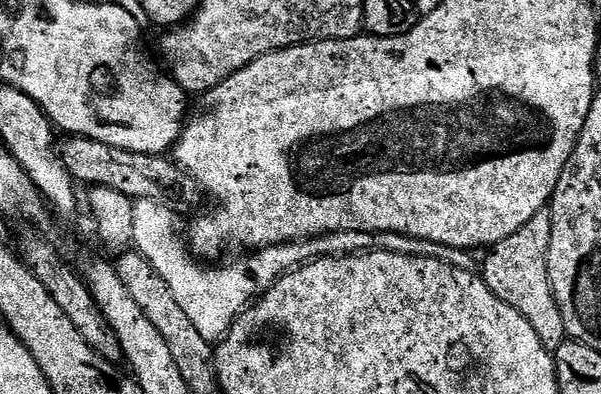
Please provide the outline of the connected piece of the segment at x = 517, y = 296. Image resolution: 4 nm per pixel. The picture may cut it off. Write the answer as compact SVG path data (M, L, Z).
M543 211L532 215L520 231L508 233L502 241L489 250L486 262L480 268L480 276L487 287L508 307L516 307L528 323L532 323L532 331L540 335L540 343L548 350L556 350L567 341L564 315L560 315L560 307L554 298L552 283L548 275L548 247L552 243L552 223L549 212Z

